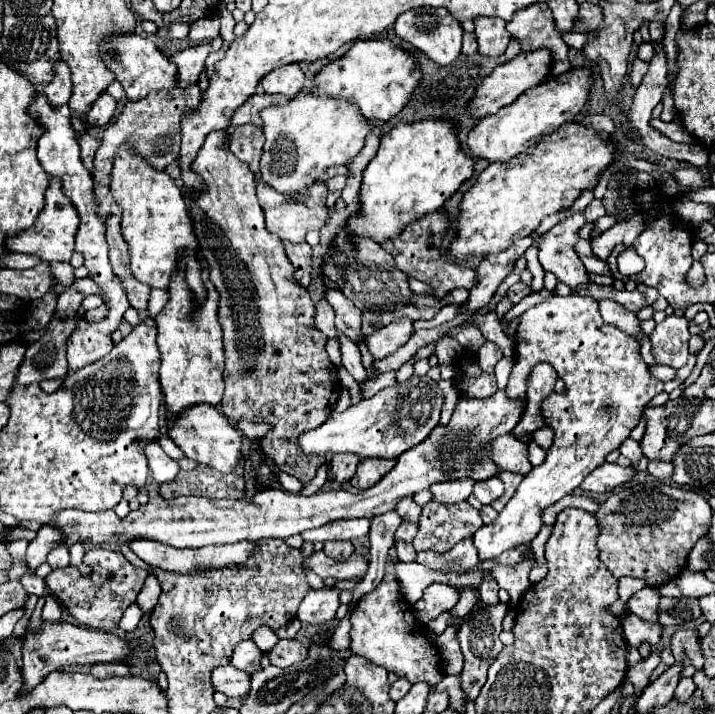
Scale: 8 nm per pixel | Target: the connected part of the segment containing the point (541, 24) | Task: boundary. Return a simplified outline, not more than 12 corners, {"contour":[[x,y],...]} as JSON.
{"contour":[[546,4],[514,14],[508,32],[522,52],[550,50],[548,78],[572,68]]}

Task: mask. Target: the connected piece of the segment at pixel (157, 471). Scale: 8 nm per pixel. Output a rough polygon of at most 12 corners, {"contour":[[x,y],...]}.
{"contour":[[158,442],[146,446],[152,478],[172,482],[180,466]]}

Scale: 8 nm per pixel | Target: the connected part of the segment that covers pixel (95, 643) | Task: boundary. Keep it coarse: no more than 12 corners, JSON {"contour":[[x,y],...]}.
{"contour":[[46,622],[22,636],[26,690],[50,670],[124,660],[128,640]]}

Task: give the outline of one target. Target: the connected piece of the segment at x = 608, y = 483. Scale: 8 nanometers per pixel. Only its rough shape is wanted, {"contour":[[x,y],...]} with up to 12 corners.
{"contour":[[604,462],[584,482],[584,492],[608,492],[634,478],[636,470]]}

